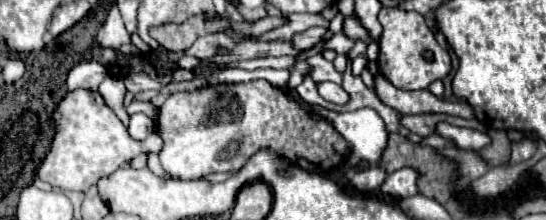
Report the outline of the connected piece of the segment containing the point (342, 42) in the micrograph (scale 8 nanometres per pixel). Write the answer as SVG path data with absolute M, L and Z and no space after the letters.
M341 24L341 32L339 34L335 34L335 36L331 36L331 38L323 38L323 50L332 49L335 50L337 54L347 53L351 50L351 48L355 45L356 41L347 38L345 34L343 34L343 28Z

